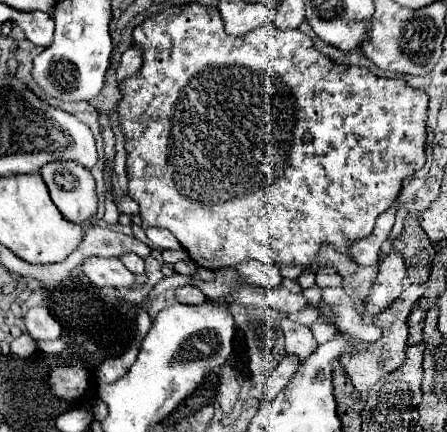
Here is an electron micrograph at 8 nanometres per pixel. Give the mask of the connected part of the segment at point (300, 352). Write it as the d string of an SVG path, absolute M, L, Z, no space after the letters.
M282 318L282 330L286 336L286 354L296 356L302 362L316 350L318 344L308 326L300 326L288 318Z

